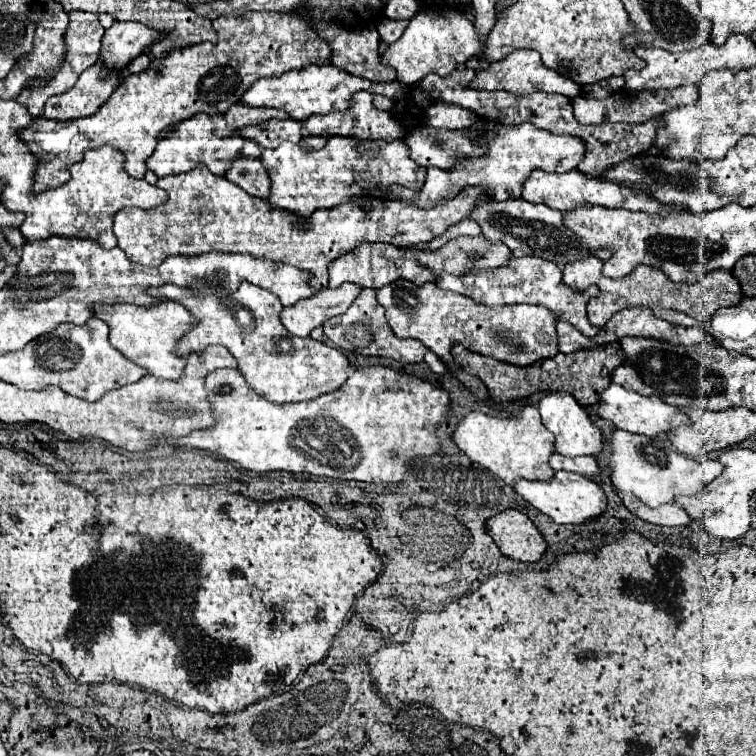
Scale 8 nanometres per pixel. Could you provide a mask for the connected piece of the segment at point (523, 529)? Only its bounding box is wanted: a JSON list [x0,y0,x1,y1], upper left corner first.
[487,509,547,561]

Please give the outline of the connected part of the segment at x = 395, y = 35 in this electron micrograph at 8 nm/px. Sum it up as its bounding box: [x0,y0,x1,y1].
[377,19,407,45]

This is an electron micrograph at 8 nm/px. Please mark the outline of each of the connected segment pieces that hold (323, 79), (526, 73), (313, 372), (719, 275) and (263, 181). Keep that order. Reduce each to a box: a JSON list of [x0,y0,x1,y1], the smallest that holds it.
[[241,65,407,121],[471,51,581,99],[149,269,349,403],[563,255,741,327],[225,155,269,199]]

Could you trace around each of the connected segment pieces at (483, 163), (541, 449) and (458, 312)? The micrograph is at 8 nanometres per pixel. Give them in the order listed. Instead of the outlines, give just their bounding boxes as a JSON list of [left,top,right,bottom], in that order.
[[383,117,585,209],[451,405,555,485],[377,281,557,365]]

